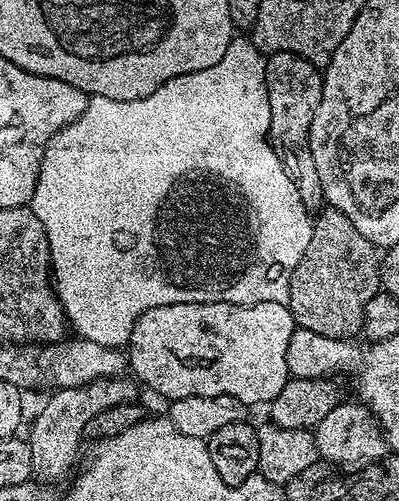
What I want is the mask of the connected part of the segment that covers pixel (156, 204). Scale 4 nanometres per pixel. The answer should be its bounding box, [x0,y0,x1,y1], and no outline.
[31,38,313,349]

